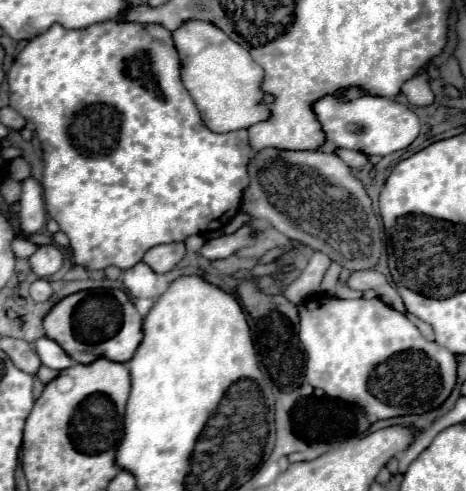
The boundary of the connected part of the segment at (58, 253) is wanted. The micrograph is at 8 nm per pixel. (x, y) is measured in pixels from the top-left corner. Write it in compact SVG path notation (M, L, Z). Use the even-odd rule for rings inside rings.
M42 245L42 247L38 247L38 251L28 261L30 261L32 271L38 277L50 277L62 267L64 253L56 245Z

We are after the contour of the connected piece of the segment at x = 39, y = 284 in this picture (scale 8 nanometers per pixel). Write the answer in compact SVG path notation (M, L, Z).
M36 279L32 285L30 285L30 297L34 301L48 301L48 297L52 295L52 287L46 279Z

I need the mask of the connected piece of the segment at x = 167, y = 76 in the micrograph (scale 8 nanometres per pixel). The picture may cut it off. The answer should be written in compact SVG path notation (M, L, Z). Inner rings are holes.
M106 21L96 23L84 29L64 29L60 25L52 25L44 35L28 41L28 45L18 53L10 71L8 71L8 85L10 85L10 107L16 109L24 119L32 121L36 127L36 135L42 145L44 155L44 199L48 215L60 225L60 231L70 239L70 263L80 265L88 271L118 267L130 269L142 255L162 243L184 243L190 235L206 235L220 231L228 225L228 221L240 211L240 199L244 189L250 183L246 165L250 161L250 145L248 145L248 131L230 131L230 133L212 133L200 119L200 113L184 89L180 81L180 59L174 49L170 31L160 25L138 25L138 23L124 23L124 21Z

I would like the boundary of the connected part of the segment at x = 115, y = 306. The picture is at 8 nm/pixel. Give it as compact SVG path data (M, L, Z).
M122 289L78 291L58 301L44 317L46 337L54 339L74 361L90 363L98 357L110 361L128 361L142 341L142 317Z

